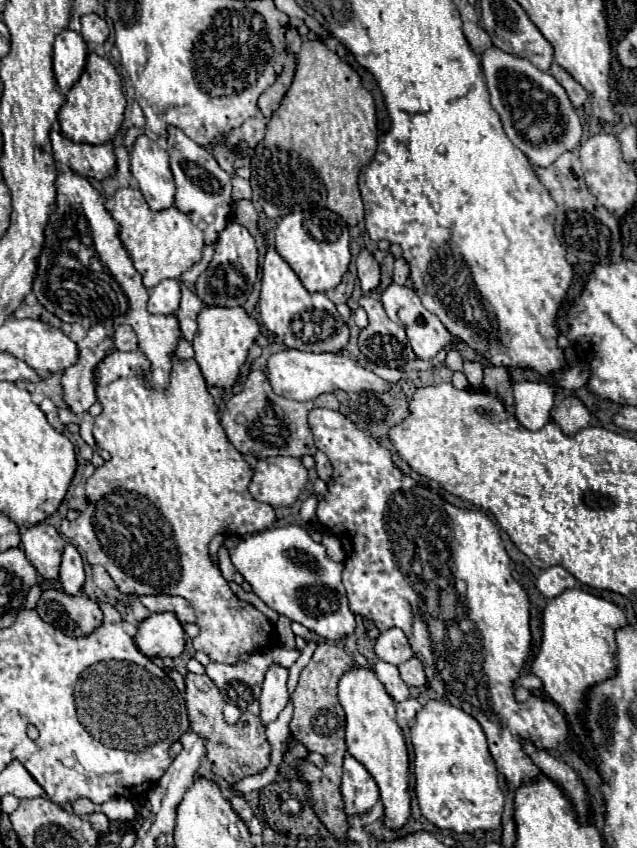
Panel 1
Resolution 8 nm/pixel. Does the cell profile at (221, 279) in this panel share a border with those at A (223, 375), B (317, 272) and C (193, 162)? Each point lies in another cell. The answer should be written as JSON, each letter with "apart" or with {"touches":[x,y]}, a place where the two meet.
{"A":{"touches":[223,306]},"B":"apart","C":{"touches":[220,232]}}

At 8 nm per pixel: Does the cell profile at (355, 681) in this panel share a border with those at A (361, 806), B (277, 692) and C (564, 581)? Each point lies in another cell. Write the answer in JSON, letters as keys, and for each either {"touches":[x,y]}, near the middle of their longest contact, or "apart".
{"A":{"touches":[367,772]},"B":"apart","C":"apart"}

